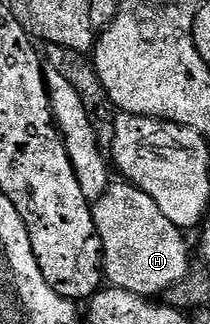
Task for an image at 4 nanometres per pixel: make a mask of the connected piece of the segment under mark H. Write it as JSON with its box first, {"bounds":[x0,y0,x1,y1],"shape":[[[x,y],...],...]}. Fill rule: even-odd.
{"bounds":[91,179,189,299],"shape":[[[123,179],[108,185],[105,193],[93,202],[91,214],[103,248],[103,275],[114,288],[155,299],[189,272],[184,230],[169,223],[157,203],[136,185]]]}

